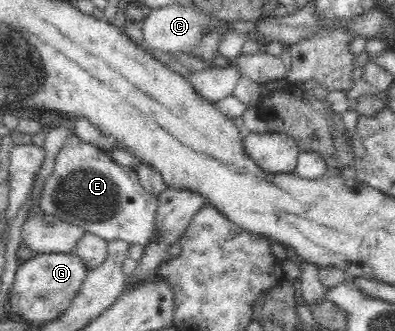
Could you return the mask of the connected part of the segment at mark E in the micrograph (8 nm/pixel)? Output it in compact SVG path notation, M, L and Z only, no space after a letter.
M72 134L56 154L54 168L45 179L39 209L62 221L73 223L105 239L124 240L148 247L158 241L158 199L142 185L133 168L118 165L102 148Z

